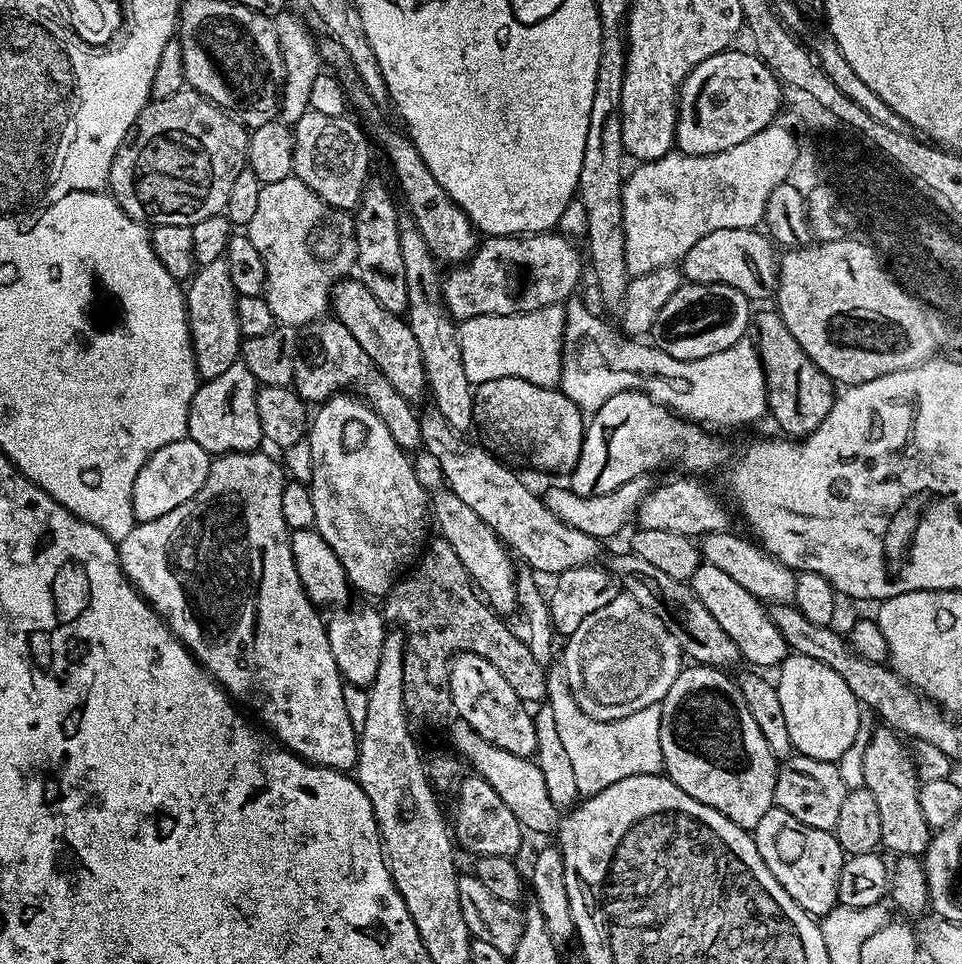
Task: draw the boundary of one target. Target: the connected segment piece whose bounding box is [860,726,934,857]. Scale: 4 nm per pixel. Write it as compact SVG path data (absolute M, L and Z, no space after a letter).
M880 726L864 748L860 772L864 775L863 787L868 788L878 801L878 814L882 821L881 845L885 849L888 847L896 856L923 857L934 832L928 827L922 806L918 803L920 784L916 779L909 745L891 728Z

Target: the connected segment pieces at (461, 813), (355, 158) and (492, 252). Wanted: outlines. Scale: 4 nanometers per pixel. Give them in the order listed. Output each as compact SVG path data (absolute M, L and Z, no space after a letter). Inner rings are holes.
M468 774L459 781L460 797L456 800L456 824L454 820L454 840L457 845L460 844L466 851L472 852L473 857L478 856L510 856L515 857L516 851L524 844L525 829L518 822L518 818L514 814L514 810L510 810L510 806L506 806L506 802L502 802L500 797L501 789L494 786L492 780L483 780L481 776Z
M309 109L293 125L293 175L306 183L324 202L337 211L351 211L360 203L370 176L368 140L355 119L347 115L332 116Z
M549 230L487 237L466 262L455 265L449 271L452 273L443 277L442 299L445 308L448 309L448 315L459 322L479 316L517 316L551 304L564 304L581 287L580 275L583 272L585 275L586 264L582 259L581 249L579 252L566 237L559 236L558 233L559 231Z

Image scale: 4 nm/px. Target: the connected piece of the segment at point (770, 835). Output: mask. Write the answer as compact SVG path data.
M773 807L762 814L754 829L754 839L762 862L778 878L782 890L798 902L798 906L813 918L823 918L831 908L837 907L838 874L842 874L846 854L840 848L835 835L826 830L814 830L786 814L786 810Z

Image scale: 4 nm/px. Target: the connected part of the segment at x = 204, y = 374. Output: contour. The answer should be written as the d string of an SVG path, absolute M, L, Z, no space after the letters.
M227 259L201 264L186 284L188 329L194 350L196 374L201 381L218 378L240 360L242 337L236 313L237 290L230 278Z

